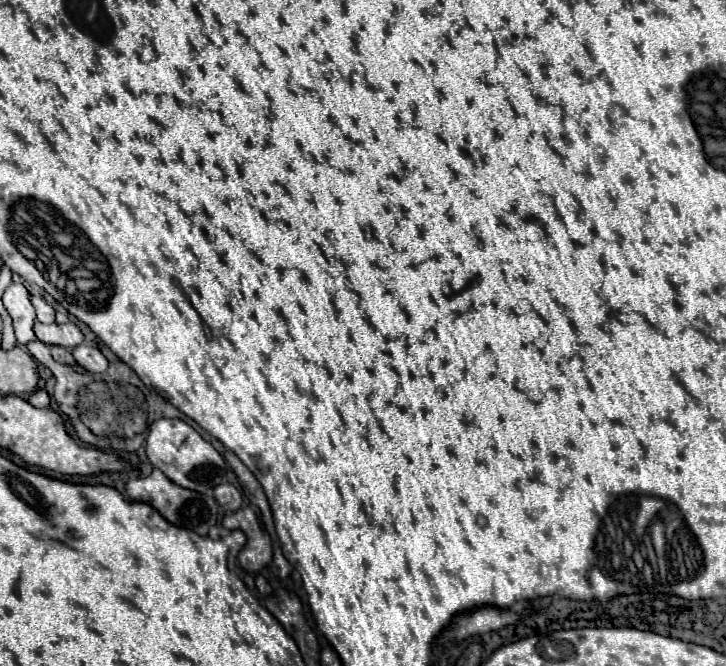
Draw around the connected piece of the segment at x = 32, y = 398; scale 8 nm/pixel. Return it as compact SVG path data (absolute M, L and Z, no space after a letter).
M38 389L36 393L28 395L28 397L26 397L26 401L28 401L30 405L38 407L38 409L44 409L44 407L48 407L48 403L50 403L50 399L48 399L48 393L46 393L44 389Z

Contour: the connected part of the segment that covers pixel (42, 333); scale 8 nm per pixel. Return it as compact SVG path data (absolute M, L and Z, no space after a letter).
M36 321L34 325L34 331L36 331L36 337L44 343L54 343L54 345L62 345L62 347L76 347L84 341L80 329L72 323L66 323L66 325L58 325L58 323L40 323Z

